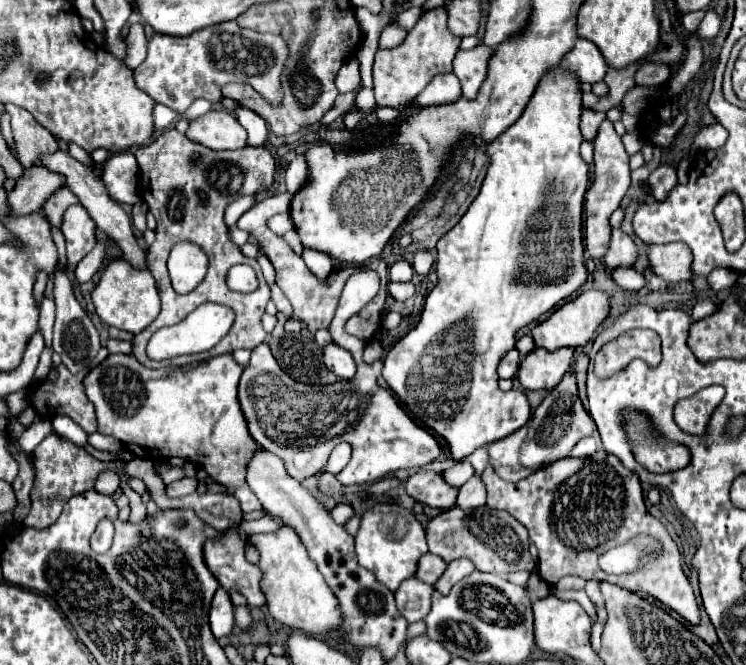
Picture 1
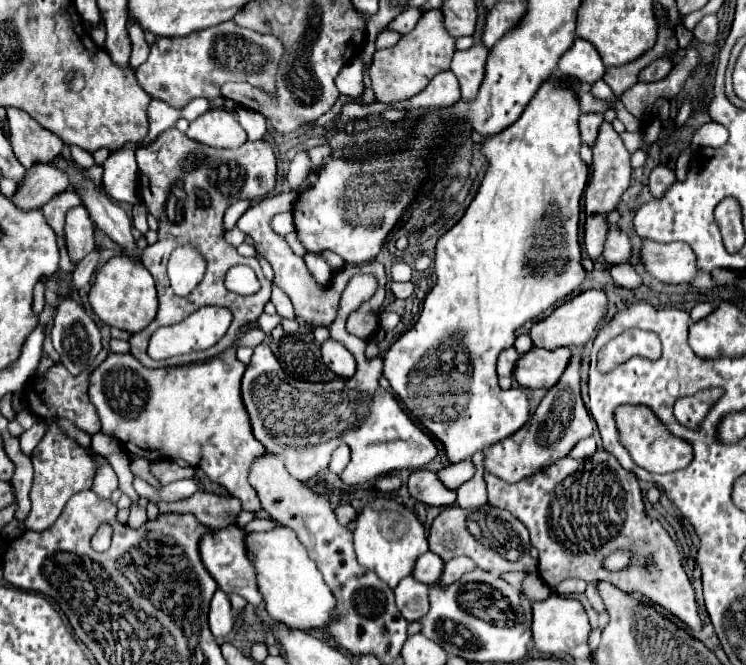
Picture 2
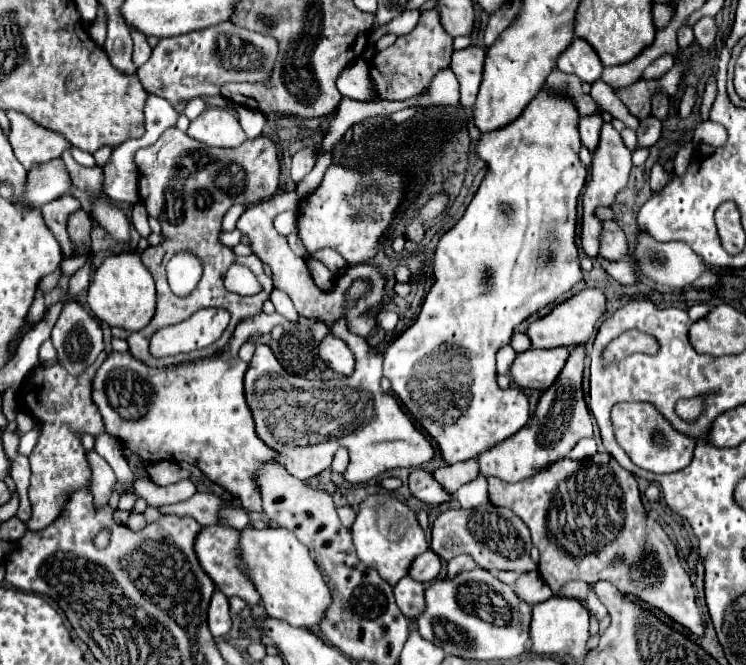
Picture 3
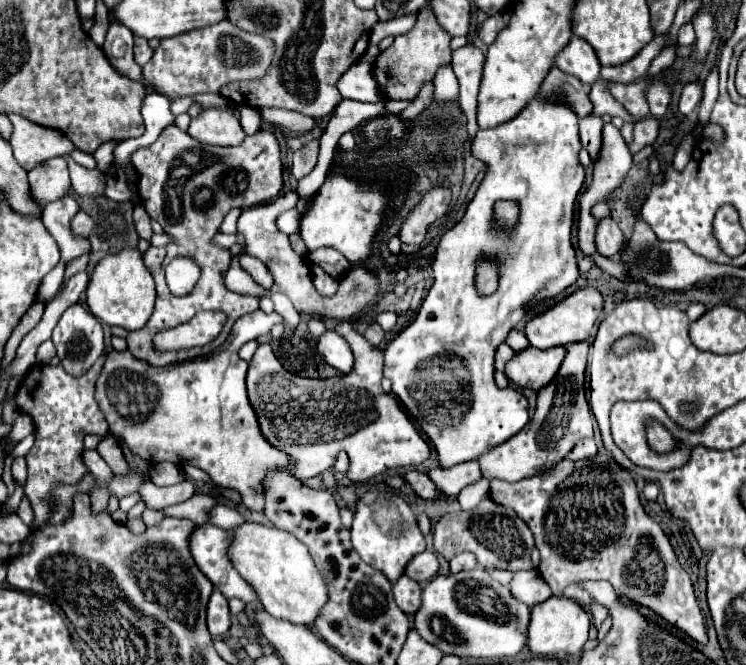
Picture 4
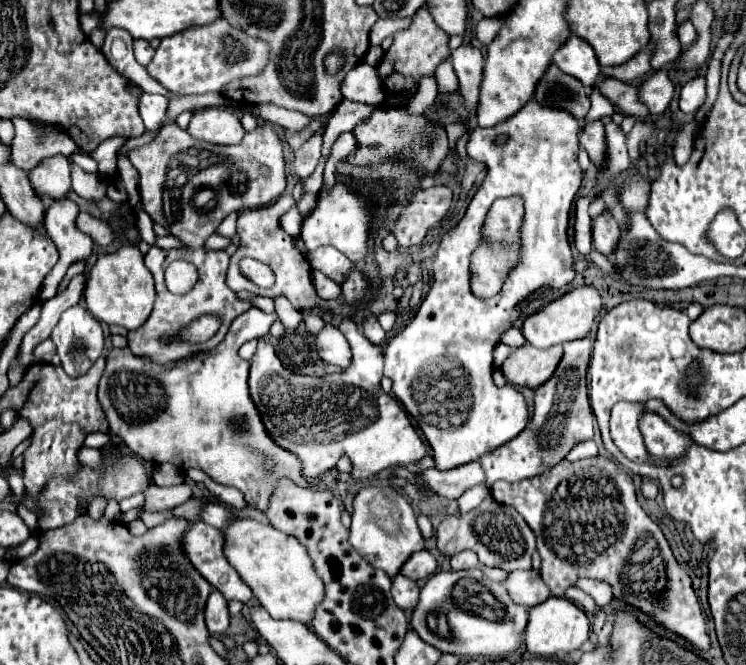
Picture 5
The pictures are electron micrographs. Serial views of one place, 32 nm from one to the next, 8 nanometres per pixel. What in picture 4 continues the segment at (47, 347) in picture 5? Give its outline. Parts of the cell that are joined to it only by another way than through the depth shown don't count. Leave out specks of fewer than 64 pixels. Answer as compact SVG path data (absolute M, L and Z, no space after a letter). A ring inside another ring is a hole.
M49 339L46 342L42 342L40 348L38 348L38 362L40 364L48 364L54 356L56 356L56 348L54 348L52 341Z

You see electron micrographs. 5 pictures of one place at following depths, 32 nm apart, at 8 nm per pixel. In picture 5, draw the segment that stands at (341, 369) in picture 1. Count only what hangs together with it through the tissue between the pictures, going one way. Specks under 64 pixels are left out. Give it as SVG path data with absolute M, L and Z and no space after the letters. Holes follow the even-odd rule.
M324 326L324 330L316 336L316 348L324 362L334 364L342 370L346 370L352 362L350 346L336 326Z

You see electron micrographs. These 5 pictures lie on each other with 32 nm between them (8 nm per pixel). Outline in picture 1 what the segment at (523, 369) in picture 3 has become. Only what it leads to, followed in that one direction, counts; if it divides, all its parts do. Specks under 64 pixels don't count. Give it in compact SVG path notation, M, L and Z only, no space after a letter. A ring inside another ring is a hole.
M536 348L522 360L518 380L528 390L552 390L574 364L574 356L574 348L558 348L554 352Z

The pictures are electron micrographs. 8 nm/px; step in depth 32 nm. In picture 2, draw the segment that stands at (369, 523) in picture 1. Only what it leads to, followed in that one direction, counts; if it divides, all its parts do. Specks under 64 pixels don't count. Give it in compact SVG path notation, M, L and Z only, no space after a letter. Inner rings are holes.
M376 498L358 514L354 530L354 546L358 562L364 568L374 570L376 576L382 582L386 582L392 590L398 586L402 578L412 574L418 556L428 552L426 528L420 524L420 520L412 510L408 510L406 506L402 506L392 498Z

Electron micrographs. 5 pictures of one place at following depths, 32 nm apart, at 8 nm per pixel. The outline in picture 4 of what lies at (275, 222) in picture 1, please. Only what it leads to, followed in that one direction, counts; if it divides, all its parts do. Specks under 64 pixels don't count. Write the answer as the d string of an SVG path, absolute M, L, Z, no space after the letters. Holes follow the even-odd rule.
M294 208L294 210L288 210L278 216L276 228L284 234L294 234L294 232L298 232L298 222L300 222L300 212Z

